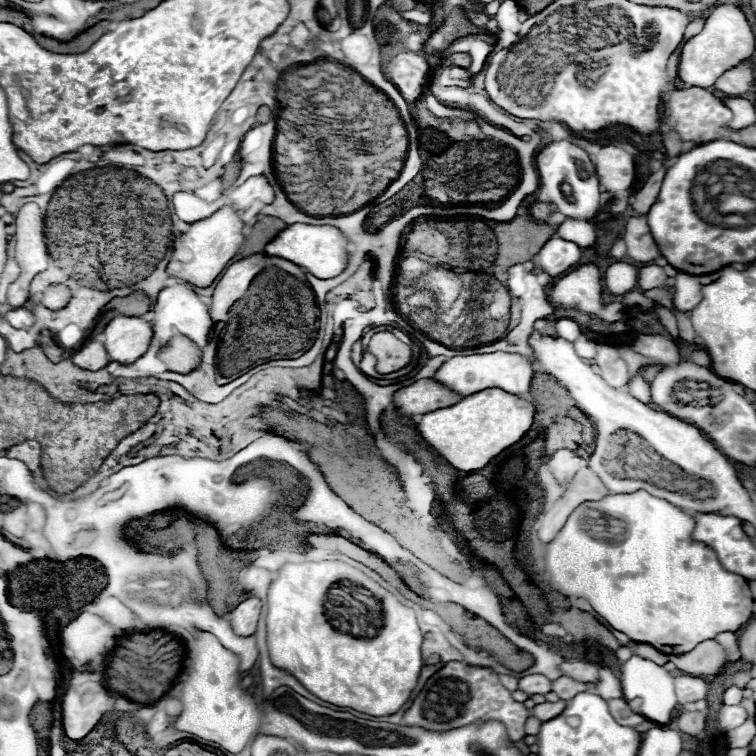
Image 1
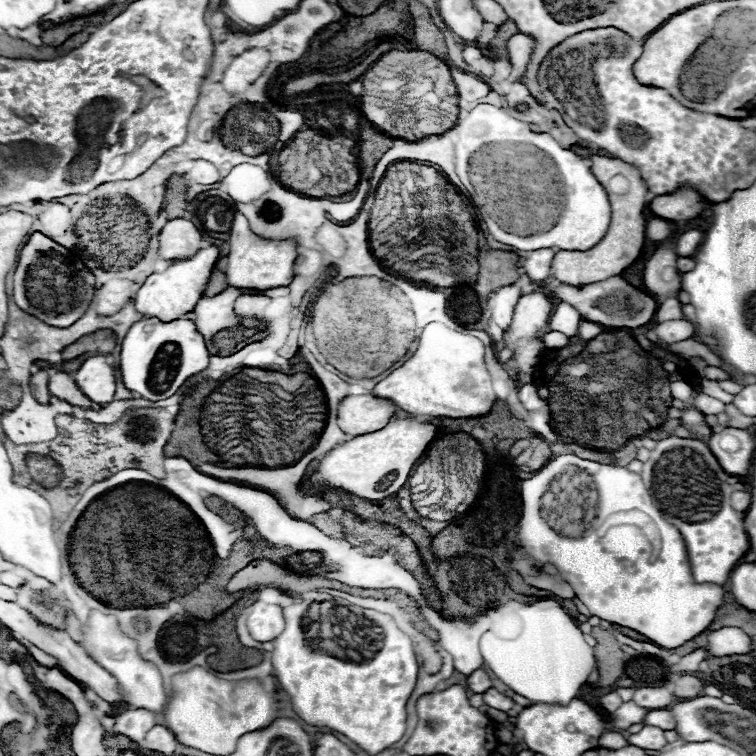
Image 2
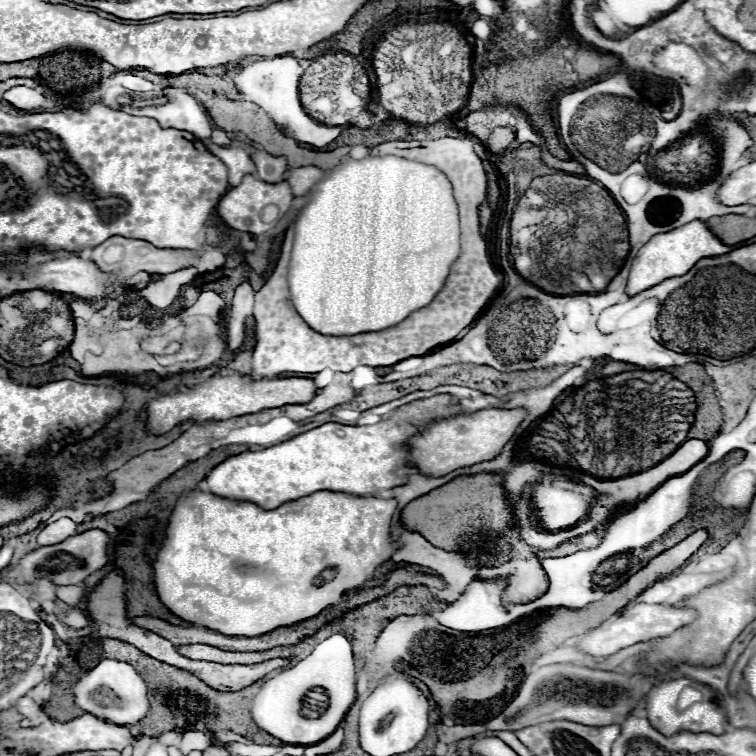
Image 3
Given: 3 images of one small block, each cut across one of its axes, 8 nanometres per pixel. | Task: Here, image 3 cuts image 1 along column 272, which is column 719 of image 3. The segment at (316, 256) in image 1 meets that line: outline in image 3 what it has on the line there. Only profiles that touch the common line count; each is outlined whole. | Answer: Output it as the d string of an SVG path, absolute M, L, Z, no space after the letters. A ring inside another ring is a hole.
M692 220L690 224L684 224L680 228L674 228L670 232L652 236L640 250L638 256L632 262L630 268L630 278L628 278L628 286L626 286L626 294L634 296L642 290L648 290L656 284L660 284L666 278L674 278L674 276L684 276L686 272L690 272L694 268L694 264L702 258L714 258L714 256L722 256L728 254L730 250L734 250L736 246L726 246L722 244L714 232L710 232L710 228L706 226L706 222L702 220Z

